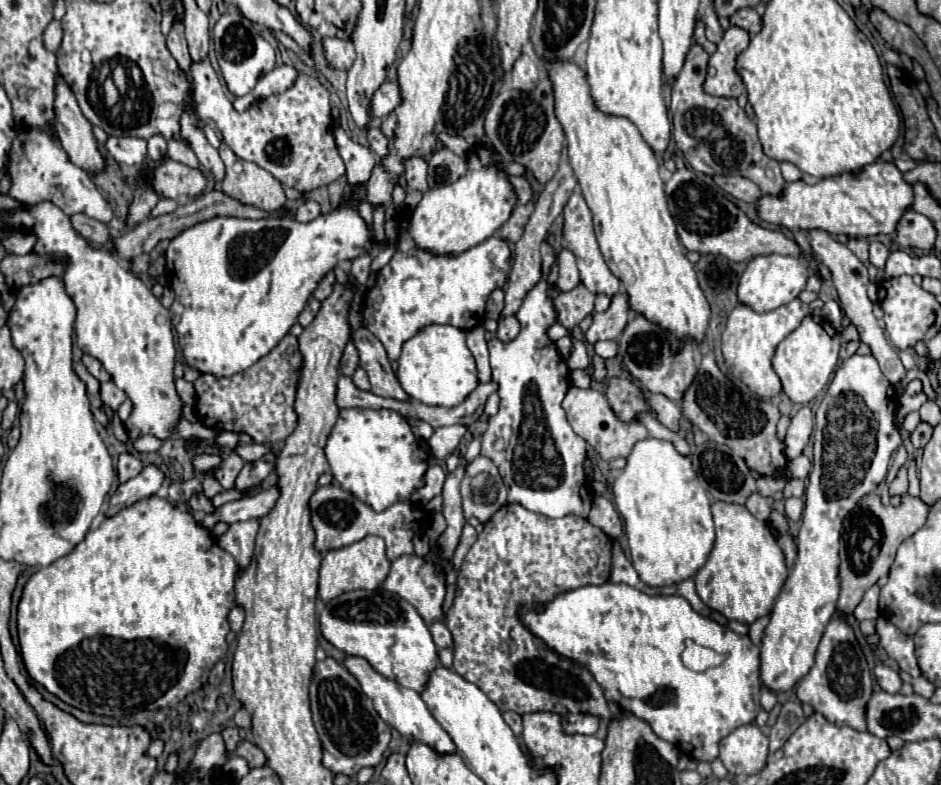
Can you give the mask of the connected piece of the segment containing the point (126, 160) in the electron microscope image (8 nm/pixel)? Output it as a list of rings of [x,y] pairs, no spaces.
[[[108,137],[106,151],[120,165],[140,167],[146,161],[146,141],[138,137]]]

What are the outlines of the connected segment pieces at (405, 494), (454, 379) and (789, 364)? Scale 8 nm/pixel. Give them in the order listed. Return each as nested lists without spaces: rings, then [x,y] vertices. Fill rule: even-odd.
[[[342,409],[326,443],[326,459],[340,487],[370,505],[374,511],[384,511],[398,501],[408,501],[410,495],[424,485],[422,479],[430,467],[430,453],[414,437],[408,419],[392,409]]]
[[[426,325],[412,339],[408,339],[402,345],[396,375],[402,389],[414,401],[424,405],[460,405],[478,385],[476,363],[466,347],[464,331],[452,325]]]
[[[808,315],[796,331],[792,331],[778,347],[772,359],[772,367],[776,375],[782,381],[784,393],[800,405],[810,403],[818,393],[826,387],[836,363],[838,363],[838,351],[840,351],[840,333],[822,317]]]

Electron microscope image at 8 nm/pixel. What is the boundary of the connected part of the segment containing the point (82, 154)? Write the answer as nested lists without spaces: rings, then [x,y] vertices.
[[[62,75],[56,77],[54,113],[56,117],[52,119],[52,125],[64,151],[68,153],[68,159],[84,171],[98,173],[104,167],[104,159],[96,147],[92,125],[82,115],[70,85],[62,79]]]

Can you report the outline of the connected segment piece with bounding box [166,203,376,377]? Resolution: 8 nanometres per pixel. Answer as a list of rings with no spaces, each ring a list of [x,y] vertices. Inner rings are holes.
[[[344,203],[328,215],[318,215],[310,223],[300,223],[288,217],[258,221],[214,217],[184,229],[166,249],[166,261],[170,261],[166,277],[176,293],[169,311],[172,325],[178,331],[178,343],[186,365],[200,373],[214,373],[220,377],[232,377],[234,373],[246,371],[260,357],[268,355],[290,331],[328,271],[332,271],[340,261],[352,261],[370,253],[374,247],[376,241],[370,235],[368,223],[360,217],[354,205]]]

